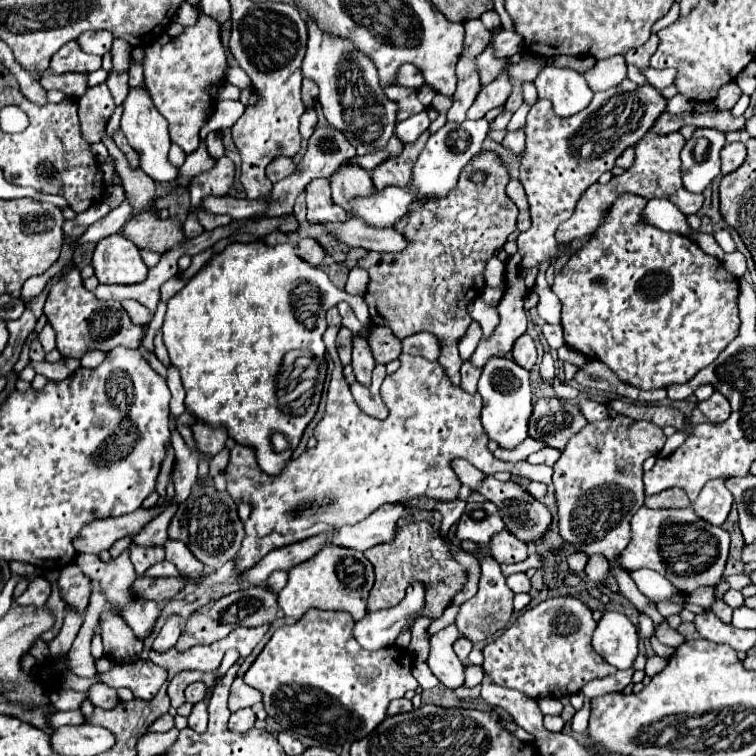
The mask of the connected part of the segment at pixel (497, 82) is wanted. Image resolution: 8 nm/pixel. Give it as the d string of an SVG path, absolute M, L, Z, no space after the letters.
M503 70L491 84L487 84L487 86L481 88L481 92L477 94L473 106L467 112L467 118L469 120L483 118L491 108L503 106L507 102L509 94L511 94L511 82L509 82L507 72Z

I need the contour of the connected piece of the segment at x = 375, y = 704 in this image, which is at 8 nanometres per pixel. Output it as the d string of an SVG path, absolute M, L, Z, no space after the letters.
M309 610L293 626L275 630L273 638L245 672L245 684L263 694L265 712L285 730L299 736L309 736L327 746L341 746L345 742L353 744L369 736L385 720L391 700L403 698L407 690L417 690L419 684L411 674L411 656L407 656L407 652L399 650L397 646L375 652L361 650L353 638L353 624L355 622L349 618L349 614Z

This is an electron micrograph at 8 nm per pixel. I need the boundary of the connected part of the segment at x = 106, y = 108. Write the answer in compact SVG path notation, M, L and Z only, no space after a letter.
M107 84L89 88L77 100L77 106L83 138L91 144L100 142L103 136L103 126L115 110L115 102Z

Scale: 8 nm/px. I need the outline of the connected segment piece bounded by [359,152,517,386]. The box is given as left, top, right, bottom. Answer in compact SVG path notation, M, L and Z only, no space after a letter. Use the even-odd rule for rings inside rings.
M487 152L475 156L461 172L457 188L446 198L432 200L431 197L431 204L429 198L415 200L409 212L395 224L397 230L413 242L409 250L389 254L367 252L367 256L359 260L359 266L371 276L365 300L373 324L391 328L397 338L407 338L423 330L437 334L437 338L445 342L445 354L441 354L439 364L455 386L461 384L459 368L463 364L457 344L471 324L467 306L483 294L485 262L503 248L507 236L515 230L517 206L505 194L507 182L507 168L501 166L495 154ZM473 168L481 168L489 174L483 184L475 184L467 178Z

